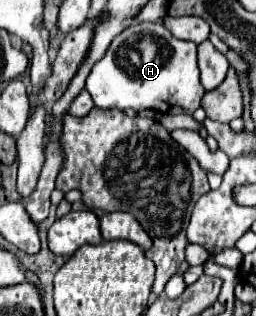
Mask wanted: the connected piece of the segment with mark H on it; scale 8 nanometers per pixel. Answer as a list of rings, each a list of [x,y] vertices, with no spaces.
[[[134,23],[124,33],[120,33],[114,43],[104,53],[104,59],[96,61],[88,79],[86,91],[92,95],[92,101],[100,109],[156,109],[162,113],[194,113],[200,107],[202,95],[206,89],[200,83],[200,71],[196,63],[196,45],[192,41],[180,41],[162,23]]]

